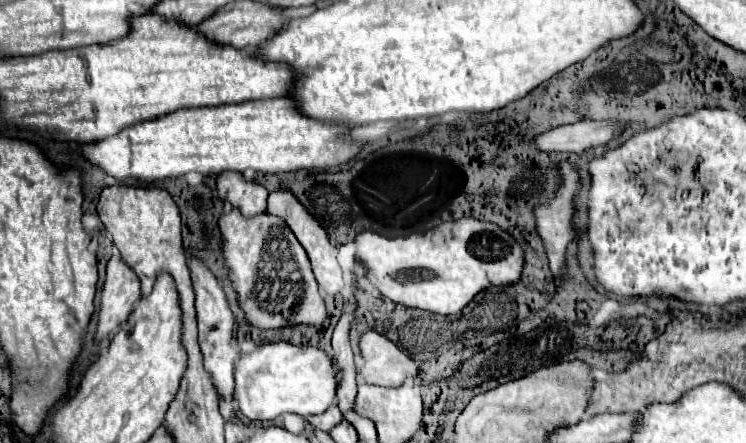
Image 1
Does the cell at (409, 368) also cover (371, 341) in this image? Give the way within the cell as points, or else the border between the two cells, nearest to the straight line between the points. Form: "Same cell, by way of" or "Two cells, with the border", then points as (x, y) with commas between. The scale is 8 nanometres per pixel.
Same cell, by way of (391, 354)

